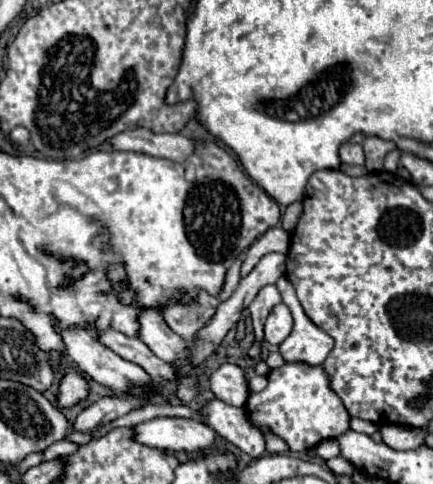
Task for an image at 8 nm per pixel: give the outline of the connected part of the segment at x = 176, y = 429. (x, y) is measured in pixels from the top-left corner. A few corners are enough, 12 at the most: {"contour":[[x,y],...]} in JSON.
{"contour":[[155,417],[133,439],[163,451],[201,451],[215,435],[195,419]]}

